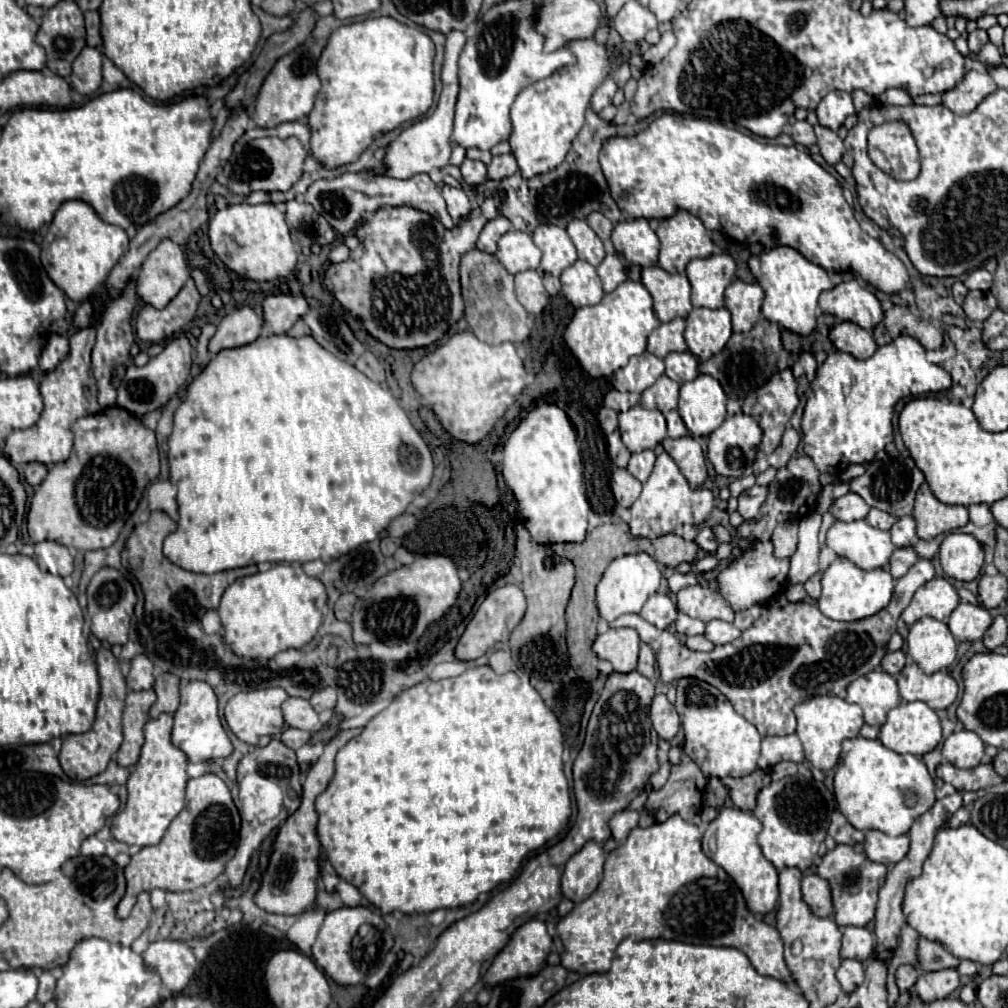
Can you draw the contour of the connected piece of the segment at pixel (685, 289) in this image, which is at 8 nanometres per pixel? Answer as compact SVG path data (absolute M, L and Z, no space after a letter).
M659 266L643 268L641 272L643 286L653 296L653 308L661 322L669 322L677 316L685 318L691 306L691 286L685 274L669 274Z

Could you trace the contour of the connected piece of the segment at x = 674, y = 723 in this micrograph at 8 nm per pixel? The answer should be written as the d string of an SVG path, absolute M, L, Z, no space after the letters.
M657 694L655 700L651 702L651 720L655 732L663 740L673 740L681 728L681 718L665 694Z

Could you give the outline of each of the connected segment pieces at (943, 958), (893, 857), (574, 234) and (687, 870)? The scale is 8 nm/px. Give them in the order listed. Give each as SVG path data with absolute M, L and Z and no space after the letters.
M919 938L919 964L923 970L945 970L945 968L957 968L959 958L949 954L939 942Z
M867 830L865 834L865 854L869 860L879 864L897 864L909 852L909 838L903 836L887 836L879 830Z
M571 220L567 232L579 252L579 258L587 260L591 266L599 266L605 258L605 248L599 236L591 230L591 226L585 220Z
M671 816L671 820L653 824L649 828L631 830L627 840L607 856L605 876L599 888L559 920L555 948L561 956L561 966L565 966L567 970L579 972L583 976L605 974L609 972L619 942L627 936L635 936L637 940L663 938L663 940L677 940L687 944L731 946L747 954L759 974L777 978L785 984L793 982L791 970L787 968L783 958L783 940L777 928L757 920L747 910L741 890L735 886L729 874L703 854L701 830L679 816Z

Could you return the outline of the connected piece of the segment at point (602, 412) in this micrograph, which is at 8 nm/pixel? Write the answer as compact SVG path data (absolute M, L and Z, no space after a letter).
M601 406L598 410L598 421L605 435L609 435L618 428L618 415L615 410Z

